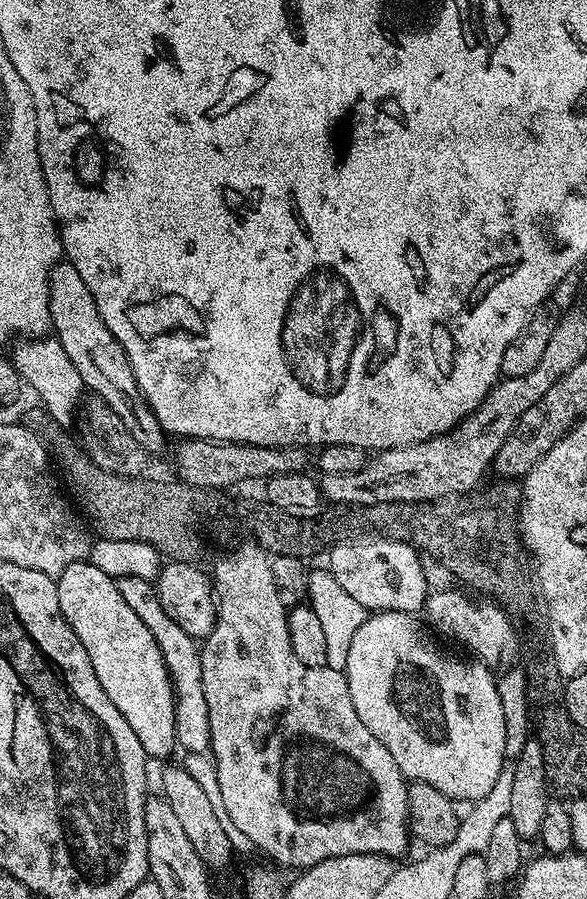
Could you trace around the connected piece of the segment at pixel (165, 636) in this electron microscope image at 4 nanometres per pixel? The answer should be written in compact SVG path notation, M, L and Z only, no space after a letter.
M119 578L116 580L122 598L130 605L130 610L146 622L146 630L154 634L158 646L164 655L168 667L168 677L176 694L174 706L174 732L177 745L188 752L207 753L212 746L210 734L210 714L206 710L206 690L202 690L202 658L201 645L197 637L191 636L170 616L166 614L166 606L158 598L153 581L142 578Z

